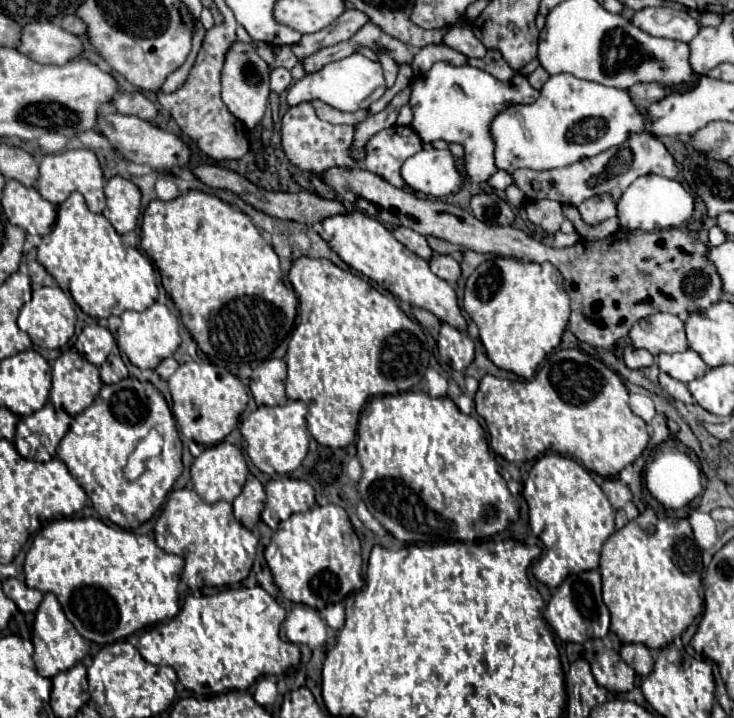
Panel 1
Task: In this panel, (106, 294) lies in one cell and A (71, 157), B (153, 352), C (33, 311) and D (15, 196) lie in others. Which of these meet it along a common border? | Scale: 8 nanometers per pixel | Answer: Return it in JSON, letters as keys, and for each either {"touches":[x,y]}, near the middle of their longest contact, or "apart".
{"A":{"touches":[84,201]},"B":{"touches":[137,310]},"C":{"touches":[69,295]},"D":{"touches":[54,222]}}

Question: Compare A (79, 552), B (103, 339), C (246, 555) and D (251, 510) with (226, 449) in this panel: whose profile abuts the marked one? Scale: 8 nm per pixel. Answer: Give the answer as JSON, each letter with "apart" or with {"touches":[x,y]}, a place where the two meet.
{"A":"apart","B":"apart","C":{"touches":[208,502]},"D":{"touches":[241,489]}}

